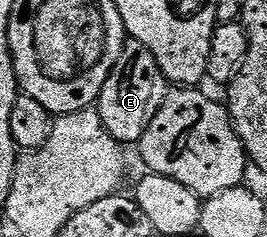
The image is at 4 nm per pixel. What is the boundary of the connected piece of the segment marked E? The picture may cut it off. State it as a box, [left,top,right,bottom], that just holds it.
[95,40,167,144]

